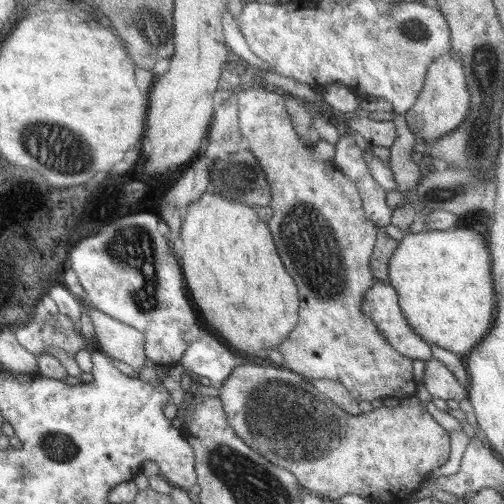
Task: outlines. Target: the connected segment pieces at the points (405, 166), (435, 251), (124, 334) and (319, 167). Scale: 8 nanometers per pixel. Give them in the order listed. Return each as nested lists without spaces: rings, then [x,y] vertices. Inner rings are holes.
[[[396,113],[392,120],[396,124],[397,135],[390,146],[390,168],[396,179],[396,190],[410,191],[418,186],[420,166],[412,162],[412,152],[418,138],[408,129],[405,113]]]
[[[472,228],[406,232],[388,262],[388,279],[398,293],[400,308],[415,334],[457,356],[467,355],[492,329],[496,312],[491,254],[485,234]]]
[[[82,299],[82,303],[94,325],[95,338],[100,343],[101,352],[116,361],[130,365],[134,371],[140,373],[147,358],[144,353],[145,337],[142,332],[92,307],[85,299]]]
[[[264,86],[260,89],[249,88],[241,91],[236,90],[238,99],[238,112],[239,112],[239,124],[241,127],[240,134],[248,145],[250,150],[262,167],[262,170],[266,173],[266,179],[268,179],[268,185],[270,185],[271,192],[271,204],[272,218],[268,220],[267,224],[272,230],[272,236],[274,236],[274,244],[276,245],[278,254],[282,259],[282,262],[290,276],[294,278],[296,286],[298,286],[298,292],[300,292],[299,299],[299,311],[298,311],[298,322],[292,333],[287,337],[286,341],[278,344],[275,350],[280,352],[284,359],[283,367],[295,374],[301,375],[308,380],[334,380],[334,382],[342,384],[343,388],[347,389],[347,392],[356,400],[358,403],[362,401],[371,402],[374,399],[383,399],[385,397],[398,397],[404,399],[406,397],[415,396],[418,382],[414,381],[413,378],[413,361],[402,354],[399,354],[382,335],[376,324],[372,319],[368,318],[361,310],[362,298],[366,292],[376,281],[370,269],[370,258],[372,258],[374,245],[376,244],[377,234],[379,227],[368,218],[366,212],[364,212],[364,206],[362,206],[362,198],[360,198],[360,192],[356,188],[356,184],[352,180],[348,180],[346,176],[342,174],[333,166],[330,162],[318,162],[312,152],[309,150],[310,145],[303,144],[298,138],[298,131],[294,128],[294,123],[290,118],[286,107],[285,99],[287,95],[273,89],[269,86]]]

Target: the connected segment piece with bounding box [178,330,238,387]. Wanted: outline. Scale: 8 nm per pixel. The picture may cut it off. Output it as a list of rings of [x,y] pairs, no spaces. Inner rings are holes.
[[[210,332],[200,334],[200,338],[184,352],[178,364],[182,365],[188,374],[194,373],[199,377],[210,379],[212,386],[222,385],[232,370],[236,367],[238,355],[226,344],[222,344]]]

